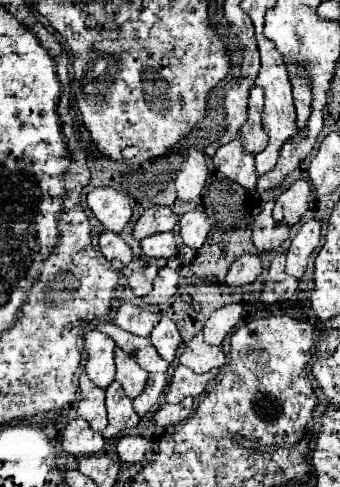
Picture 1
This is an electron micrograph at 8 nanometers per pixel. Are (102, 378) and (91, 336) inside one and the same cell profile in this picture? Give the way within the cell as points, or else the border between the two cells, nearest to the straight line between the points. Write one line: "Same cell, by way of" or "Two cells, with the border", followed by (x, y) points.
Same cell, by way of (96, 357)

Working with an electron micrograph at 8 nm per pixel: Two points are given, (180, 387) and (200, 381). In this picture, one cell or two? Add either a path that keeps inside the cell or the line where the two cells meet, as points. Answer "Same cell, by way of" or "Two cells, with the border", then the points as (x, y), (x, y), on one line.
Same cell, by way of (190, 389)

